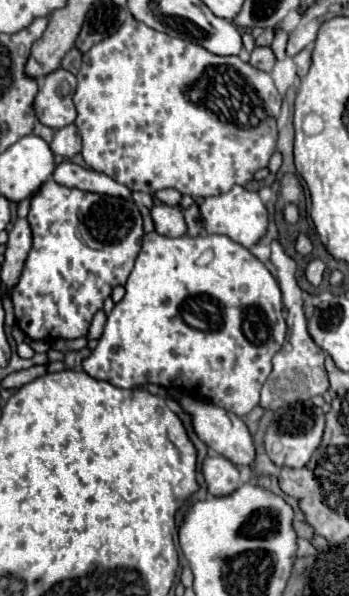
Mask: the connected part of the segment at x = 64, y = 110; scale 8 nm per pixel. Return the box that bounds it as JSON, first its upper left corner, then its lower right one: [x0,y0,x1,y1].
[34,68,76,128]

